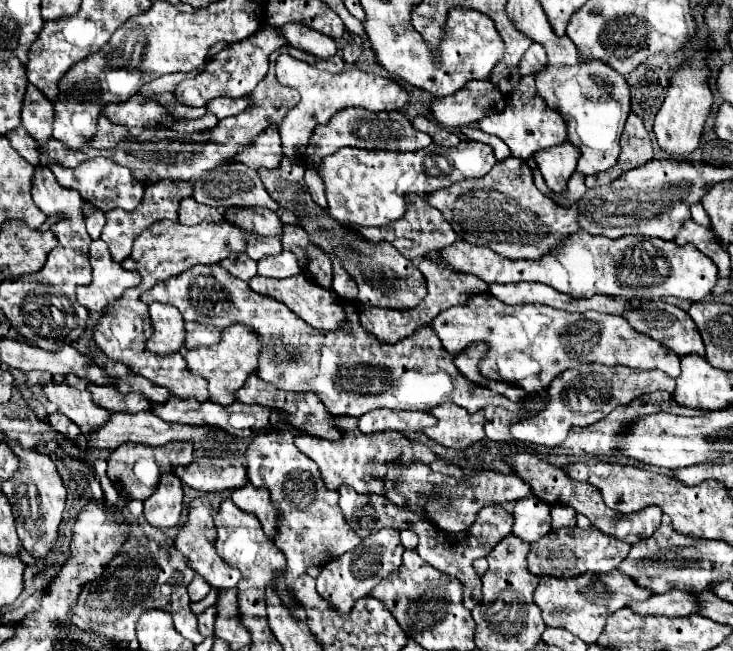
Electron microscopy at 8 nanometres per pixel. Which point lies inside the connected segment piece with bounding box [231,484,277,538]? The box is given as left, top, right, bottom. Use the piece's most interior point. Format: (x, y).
(250, 499)

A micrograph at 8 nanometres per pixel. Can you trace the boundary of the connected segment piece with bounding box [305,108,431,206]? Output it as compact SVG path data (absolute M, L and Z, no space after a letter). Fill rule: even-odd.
M343 108L339 110L327 126L319 124L313 130L311 142L305 150L305 184L319 206L325 204L325 184L319 174L319 164L325 156L333 154L335 150L343 146L357 146L357 148L381 148L381 150L399 150L399 152L413 152L427 148L431 144L431 138L425 132L419 132L413 128L413 124L405 118L403 112L391 110L391 112L369 112L365 108Z

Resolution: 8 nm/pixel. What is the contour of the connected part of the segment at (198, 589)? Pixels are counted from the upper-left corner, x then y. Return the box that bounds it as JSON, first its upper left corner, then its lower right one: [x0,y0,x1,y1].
[187,576,211,602]

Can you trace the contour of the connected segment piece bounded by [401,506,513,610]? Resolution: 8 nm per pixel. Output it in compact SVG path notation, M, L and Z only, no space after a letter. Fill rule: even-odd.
M487 506L487 508L481 508L477 512L477 518L475 522L459 532L459 534L449 534L449 532L441 532L441 528L437 528L435 524L425 524L425 520L421 520L419 516L409 516L409 512L403 510L401 514L403 518L403 528L409 528L413 532L417 532L419 536L419 546L417 546L417 552L419 556L429 562L433 568L437 568L439 572L445 572L445 574L451 574L455 576L457 580L463 582L463 586L467 586L465 590L465 606L469 610L473 610L477 604L479 604L479 596L481 596L481 580L479 576L475 574L475 570L472 566L475 558L486 557L501 538L505 538L509 532L511 532L511 526L513 526L513 516L503 508L503 506Z

